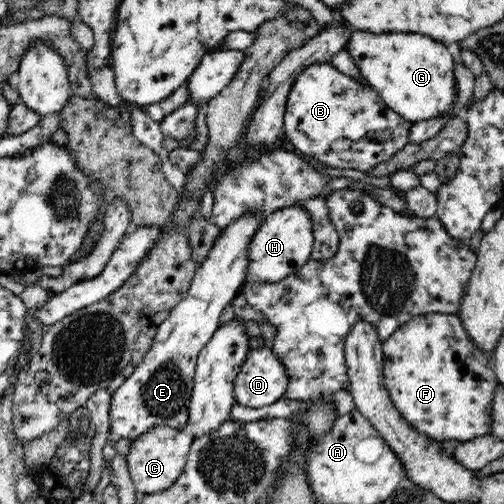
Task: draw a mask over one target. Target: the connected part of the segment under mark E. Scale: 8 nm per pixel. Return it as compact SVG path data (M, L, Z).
M246 210L226 228L220 228L220 234L214 240L210 252L195 270L186 298L182 298L169 310L169 316L157 326L152 347L140 366L111 396L110 425L112 434L117 438L133 440L160 426L189 431L189 404L198 356L212 334L218 330L222 310L247 281L249 244L265 218L266 214L261 210Z

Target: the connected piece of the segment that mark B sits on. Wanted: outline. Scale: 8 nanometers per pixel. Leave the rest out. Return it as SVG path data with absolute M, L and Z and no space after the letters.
M331 61L306 66L294 80L286 98L283 132L295 149L334 168L356 168L367 173L392 158L408 144L411 122L404 120L382 100L377 90L342 72Z

